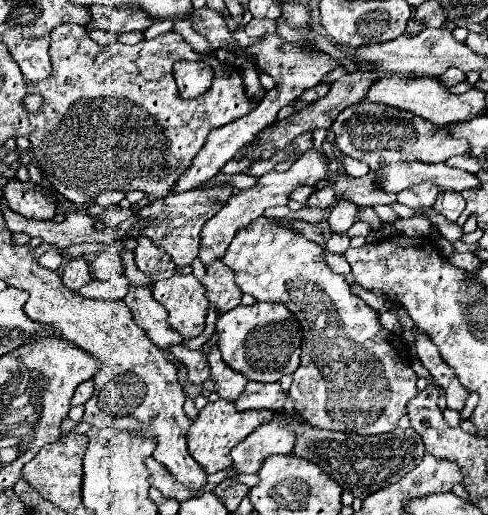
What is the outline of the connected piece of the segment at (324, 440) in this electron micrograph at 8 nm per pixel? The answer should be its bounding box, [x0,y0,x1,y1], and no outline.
[277,411,425,499]

